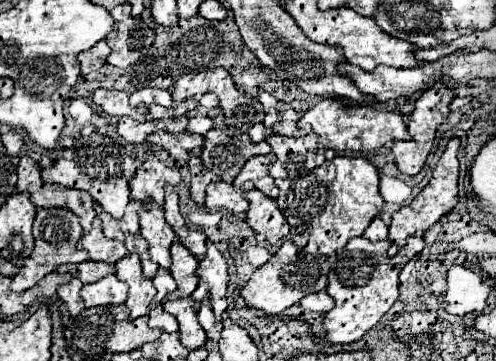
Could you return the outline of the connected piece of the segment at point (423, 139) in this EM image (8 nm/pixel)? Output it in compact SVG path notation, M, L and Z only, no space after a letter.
M436 81L430 89L426 89L420 99L416 101L416 107L412 111L412 115L408 117L408 131L410 131L410 141L394 141L392 145L392 153L396 155L396 165L404 175L416 175L422 167L424 161L428 157L428 153L432 151L432 143L434 143L434 133L438 129L438 125L446 119L448 115L448 105L454 99L454 95L450 93L450 89L442 83Z

